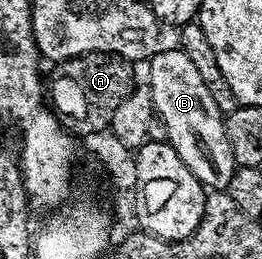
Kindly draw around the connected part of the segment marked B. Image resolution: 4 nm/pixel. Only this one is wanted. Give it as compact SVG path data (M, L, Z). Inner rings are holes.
M181 47L165 49L155 53L148 62L148 88L154 100L154 112L164 127L168 127L168 141L176 155L184 159L184 167L188 167L207 190L225 190L236 166L228 143L224 114L216 107L216 99L212 99L208 87L204 87L200 71L196 71L186 52Z

